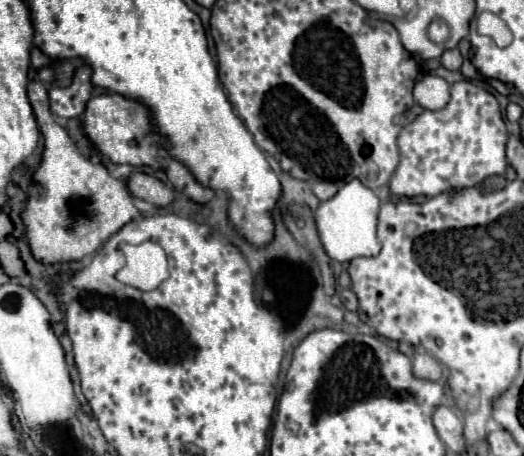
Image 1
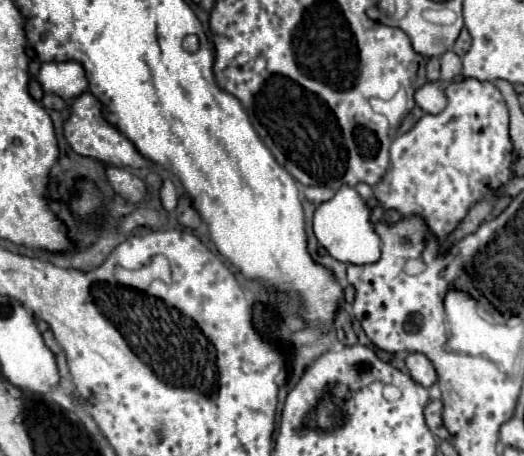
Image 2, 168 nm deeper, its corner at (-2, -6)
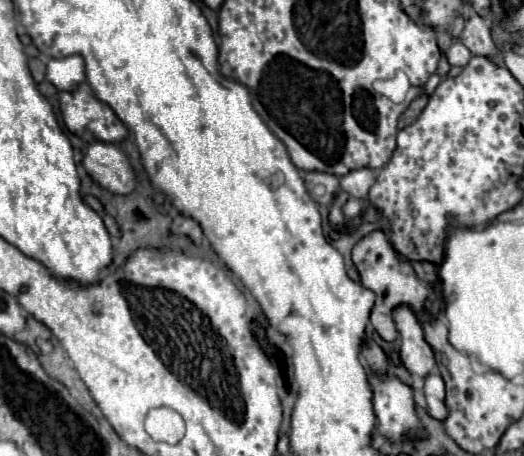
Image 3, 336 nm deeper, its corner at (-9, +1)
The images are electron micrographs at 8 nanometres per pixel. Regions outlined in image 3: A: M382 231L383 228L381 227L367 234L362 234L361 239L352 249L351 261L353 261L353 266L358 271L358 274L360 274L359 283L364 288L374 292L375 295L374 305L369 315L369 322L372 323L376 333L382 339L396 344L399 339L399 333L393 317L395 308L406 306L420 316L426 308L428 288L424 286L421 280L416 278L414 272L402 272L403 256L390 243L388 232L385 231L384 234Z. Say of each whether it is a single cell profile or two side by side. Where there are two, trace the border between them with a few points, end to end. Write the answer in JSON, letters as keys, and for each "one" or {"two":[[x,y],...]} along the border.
{"A":"one"}

